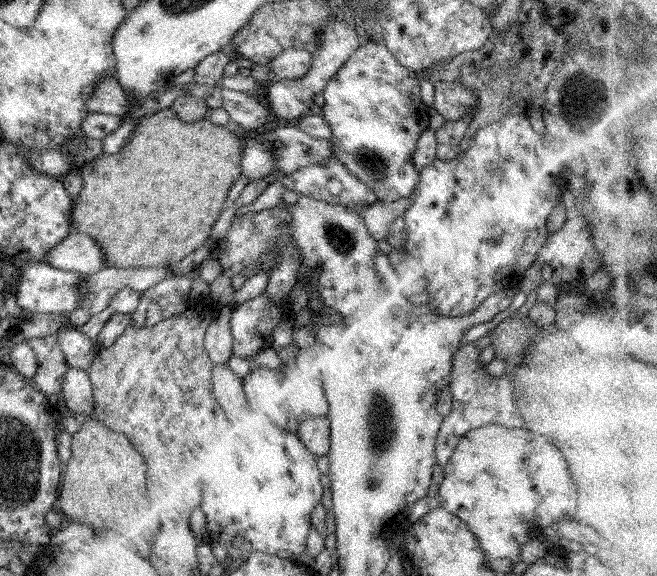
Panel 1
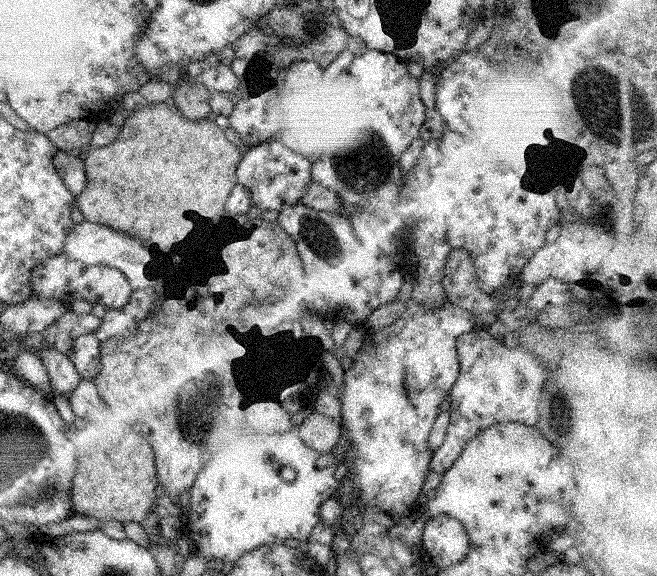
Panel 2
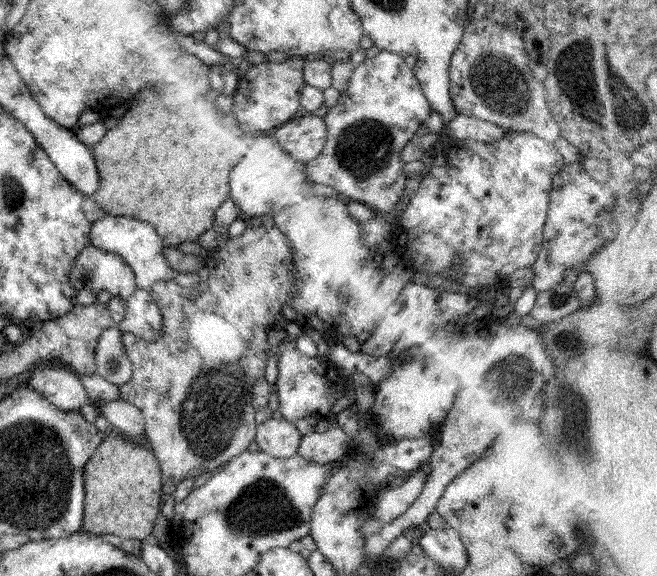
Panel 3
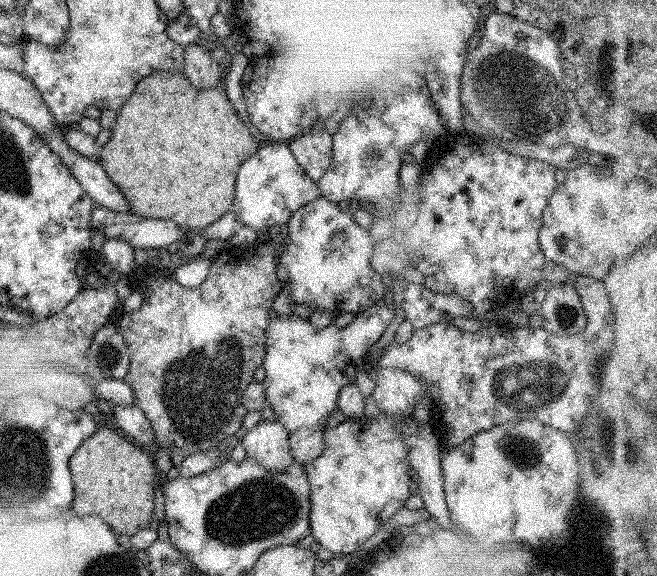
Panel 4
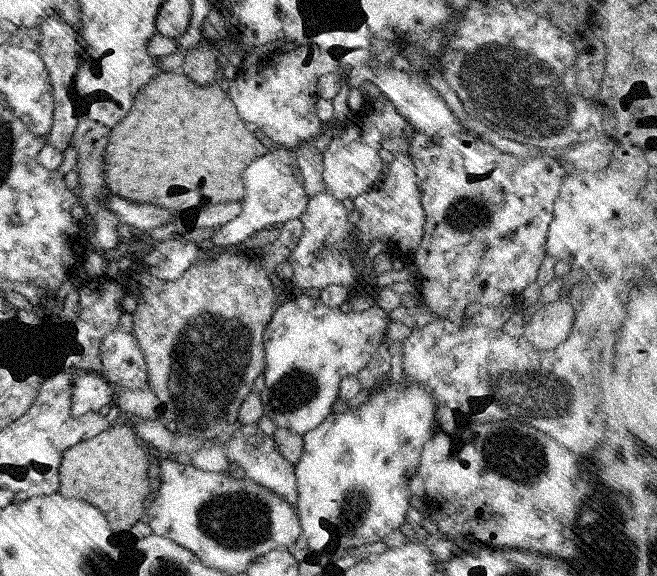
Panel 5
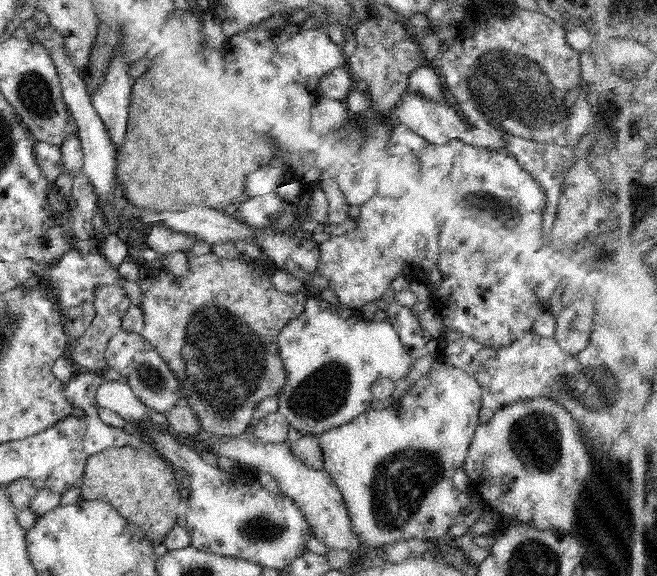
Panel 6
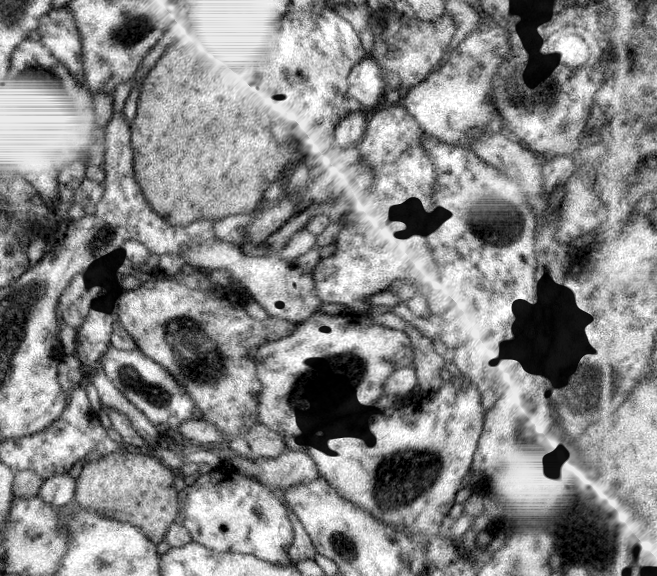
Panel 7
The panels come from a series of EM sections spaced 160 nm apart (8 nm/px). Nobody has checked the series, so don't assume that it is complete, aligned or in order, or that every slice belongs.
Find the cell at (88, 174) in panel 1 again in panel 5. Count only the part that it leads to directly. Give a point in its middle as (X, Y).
(159, 152)

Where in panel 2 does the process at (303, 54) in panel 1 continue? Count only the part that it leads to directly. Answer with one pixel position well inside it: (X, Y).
(303, 75)

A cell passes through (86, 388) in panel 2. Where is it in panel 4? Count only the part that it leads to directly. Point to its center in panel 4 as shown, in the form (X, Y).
(131, 420)

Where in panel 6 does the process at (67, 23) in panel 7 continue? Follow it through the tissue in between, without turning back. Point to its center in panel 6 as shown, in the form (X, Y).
(99, 157)

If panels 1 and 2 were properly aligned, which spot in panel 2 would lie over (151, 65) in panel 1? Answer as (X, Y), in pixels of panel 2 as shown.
(159, 63)

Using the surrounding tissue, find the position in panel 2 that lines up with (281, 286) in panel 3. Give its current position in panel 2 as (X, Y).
(274, 284)

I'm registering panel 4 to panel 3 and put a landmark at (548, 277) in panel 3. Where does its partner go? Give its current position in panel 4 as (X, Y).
(551, 287)

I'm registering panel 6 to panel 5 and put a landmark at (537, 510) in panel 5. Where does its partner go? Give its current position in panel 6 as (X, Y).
(546, 498)

